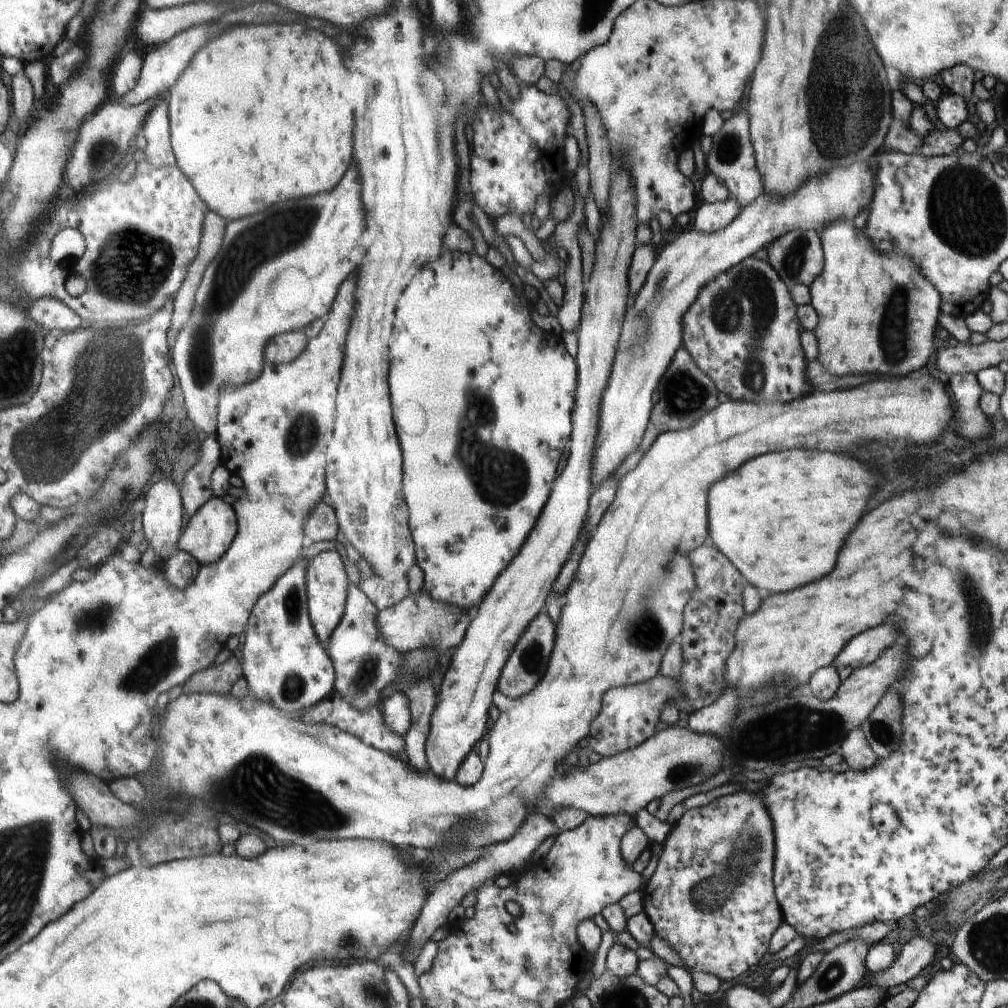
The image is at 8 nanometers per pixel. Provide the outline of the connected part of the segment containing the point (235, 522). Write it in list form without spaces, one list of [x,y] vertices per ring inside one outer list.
[[[216,495],[190,520],[180,541],[180,549],[196,556],[202,566],[212,566],[214,562],[220,562],[228,554],[235,538],[239,536],[239,530],[240,523],[236,508],[230,502],[226,502],[224,498],[218,498]]]

